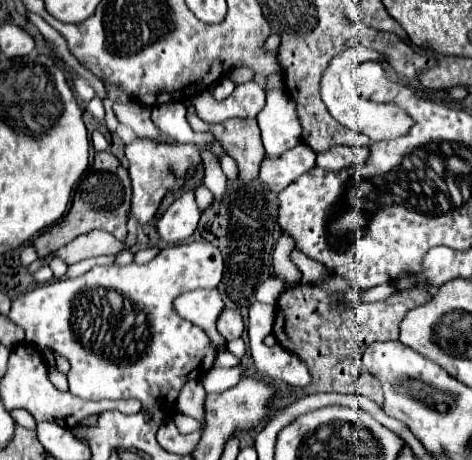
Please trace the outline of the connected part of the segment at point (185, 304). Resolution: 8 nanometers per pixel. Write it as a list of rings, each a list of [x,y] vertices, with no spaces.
[[[216,289],[188,291],[188,293],[178,295],[174,301],[174,311],[182,319],[206,329],[208,335],[212,335],[218,351],[226,349],[226,339],[216,333],[216,319],[222,309],[224,309],[224,303]]]

